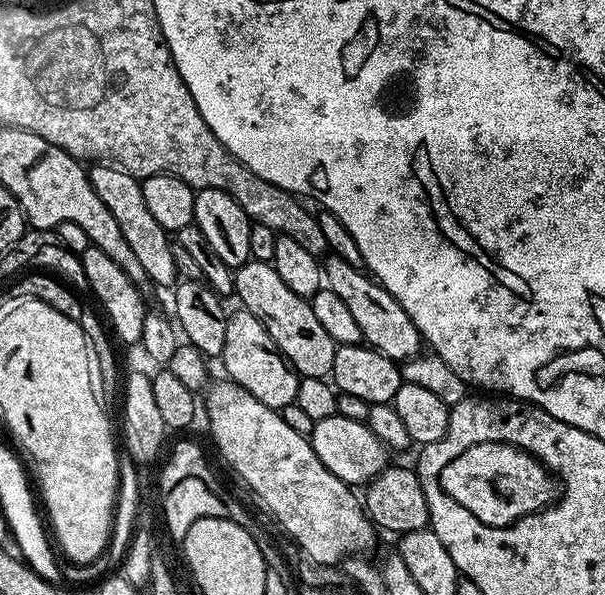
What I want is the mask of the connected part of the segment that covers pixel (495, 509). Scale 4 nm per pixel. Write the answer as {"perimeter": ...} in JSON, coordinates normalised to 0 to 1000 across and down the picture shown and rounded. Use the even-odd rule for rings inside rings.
{"perimeter":[[[793,743],[769,755],[727,792],[727,813],[742,835],[807,886],[840,886],[868,866],[906,854],[921,835],[919,803],[881,765],[828,743]]]}

